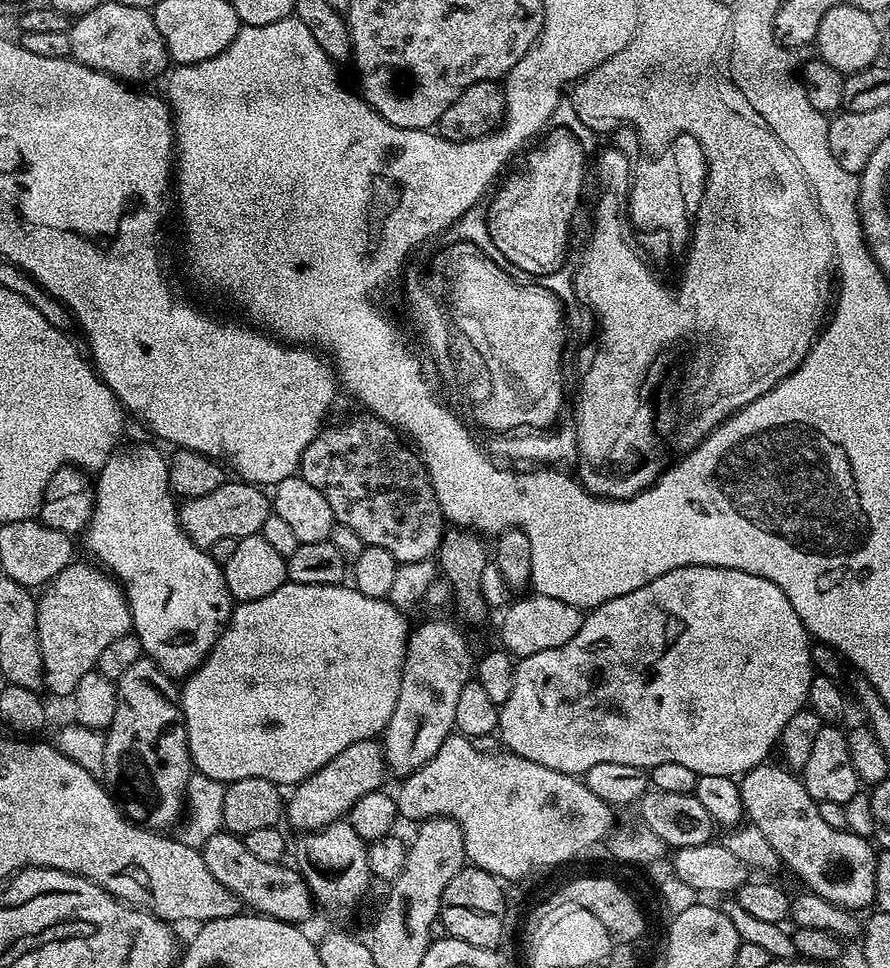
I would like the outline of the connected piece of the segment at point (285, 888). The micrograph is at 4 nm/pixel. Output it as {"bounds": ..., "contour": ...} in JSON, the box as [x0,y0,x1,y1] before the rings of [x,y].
{"bounds":[200,830,314,926],"contour":[[[221,830],[214,834],[214,838],[204,843],[200,853],[210,874],[214,874],[214,878],[218,878],[218,882],[222,882],[222,886],[226,886],[226,890],[236,895],[241,905],[253,913],[300,926],[314,909],[312,891],[295,867],[288,865],[287,868],[284,862],[275,864],[254,858],[254,854],[246,850],[243,839],[232,832]]]}

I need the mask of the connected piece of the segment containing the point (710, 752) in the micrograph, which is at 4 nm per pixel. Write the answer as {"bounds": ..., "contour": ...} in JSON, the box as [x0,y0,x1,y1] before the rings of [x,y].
{"bounds":[498,563,814,778],"contour":[[[692,563],[670,570],[670,574],[654,578],[654,582],[646,582],[646,586],[630,590],[630,594],[597,603],[585,615],[582,630],[578,630],[578,634],[574,634],[566,646],[519,657],[514,674],[514,690],[510,690],[510,698],[499,705],[498,736],[504,739],[503,747],[514,755],[530,758],[530,762],[538,762],[538,766],[550,766],[550,770],[569,774],[583,774],[590,770],[590,766],[599,766],[601,762],[626,762],[630,766],[649,770],[662,766],[662,762],[678,762],[694,770],[697,776],[739,778],[771,757],[768,755],[777,747],[786,722],[790,722],[790,718],[794,718],[794,714],[801,712],[808,704],[808,691],[814,677],[811,646],[808,631],[802,626],[802,616],[794,614],[790,598],[778,590],[772,579],[746,574],[742,570],[696,566]]]}

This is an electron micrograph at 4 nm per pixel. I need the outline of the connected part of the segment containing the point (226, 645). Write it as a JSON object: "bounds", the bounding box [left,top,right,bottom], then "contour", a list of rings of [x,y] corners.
{"bounds":[178,582,410,786],"contour":[[[285,582],[278,586],[278,590],[274,590],[274,594],[266,594],[266,598],[237,603],[232,609],[232,616],[224,628],[224,633],[220,635],[218,642],[214,642],[208,657],[186,677],[183,681],[184,688],[182,684],[178,692],[193,769],[221,782],[242,778],[266,778],[281,786],[295,786],[310,778],[310,774],[322,770],[322,766],[342,754],[346,746],[379,737],[390,722],[390,714],[394,714],[394,706],[400,693],[400,669],[404,666],[410,631],[410,623],[408,624],[404,616],[407,615],[401,609],[395,608],[388,599],[366,598],[366,594],[362,594],[357,588],[344,584],[302,586]]]}

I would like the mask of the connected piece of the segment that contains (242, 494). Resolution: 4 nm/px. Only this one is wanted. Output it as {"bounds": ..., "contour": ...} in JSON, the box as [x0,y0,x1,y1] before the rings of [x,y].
{"bounds":[178,482,270,550],"contour":[[[225,482],[202,498],[184,500],[179,505],[178,515],[184,532],[198,547],[207,550],[218,538],[255,536],[262,530],[262,522],[270,514],[270,496],[263,487],[247,482]]]}

